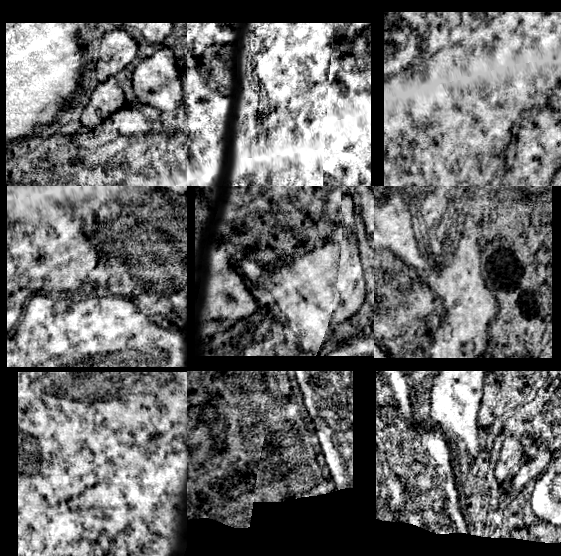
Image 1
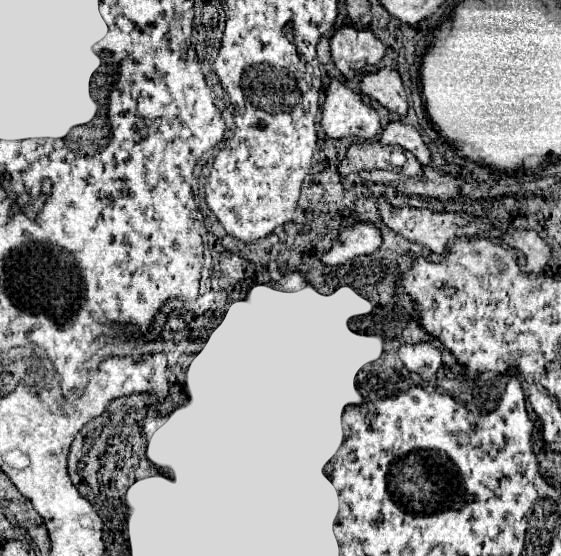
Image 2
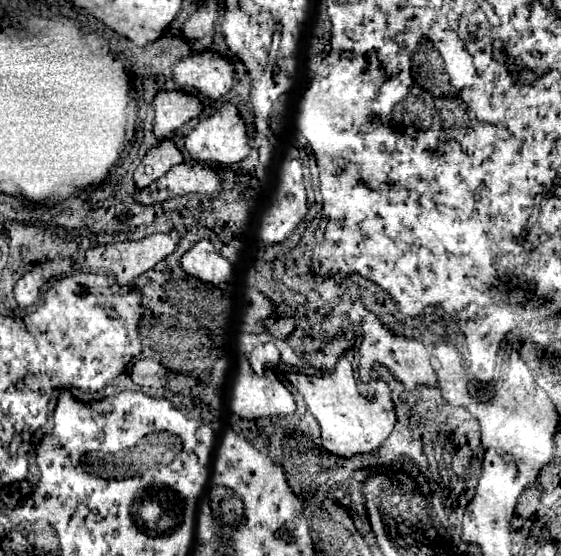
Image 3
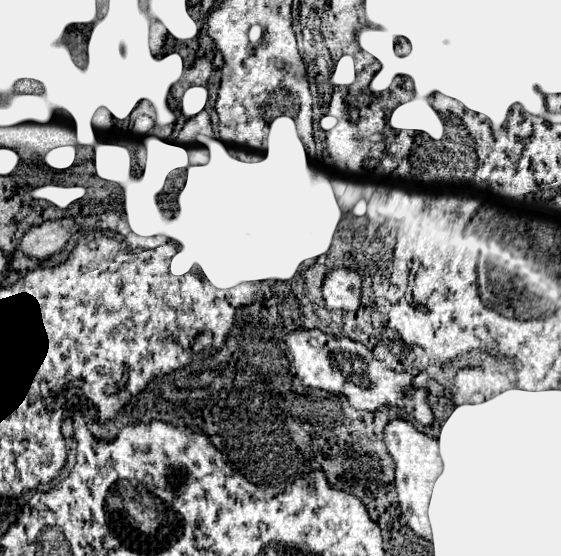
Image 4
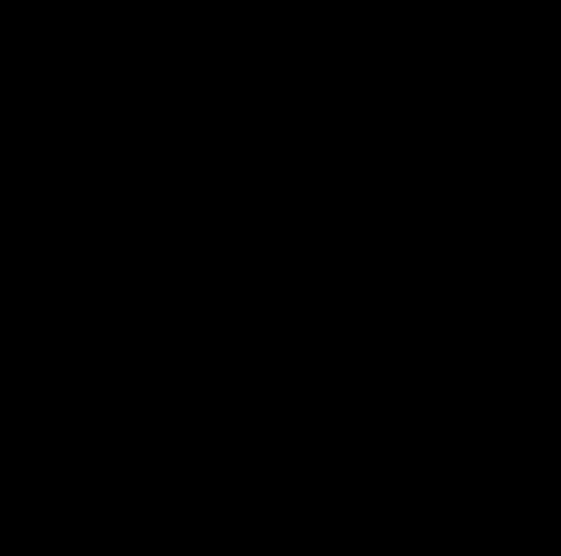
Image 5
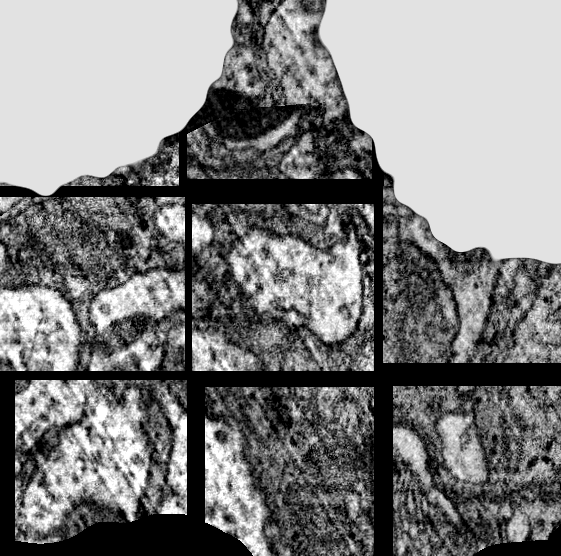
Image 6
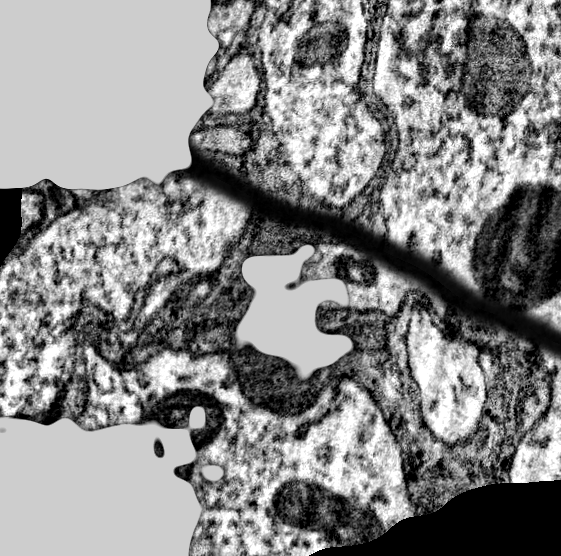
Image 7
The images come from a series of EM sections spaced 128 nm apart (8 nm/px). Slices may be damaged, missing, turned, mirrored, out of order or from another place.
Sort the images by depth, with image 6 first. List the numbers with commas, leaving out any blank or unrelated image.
6, 1, 3, 2, 7, 4

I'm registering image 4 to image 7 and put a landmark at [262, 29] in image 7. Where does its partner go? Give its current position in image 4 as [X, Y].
[214, 86]

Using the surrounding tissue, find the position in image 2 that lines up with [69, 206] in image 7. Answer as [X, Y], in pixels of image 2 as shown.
[539, 277]

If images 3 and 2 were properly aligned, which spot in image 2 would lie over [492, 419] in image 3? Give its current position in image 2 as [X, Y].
[60, 409]

